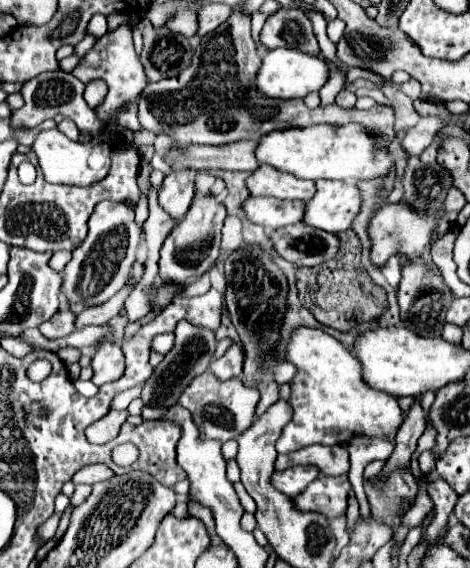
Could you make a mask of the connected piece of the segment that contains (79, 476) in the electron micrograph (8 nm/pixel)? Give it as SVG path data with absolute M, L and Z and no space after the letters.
M94 464L94 466L84 466L82 470L78 470L72 476L72 482L74 484L96 484L96 482L108 480L112 476L114 476L114 472L106 464Z

